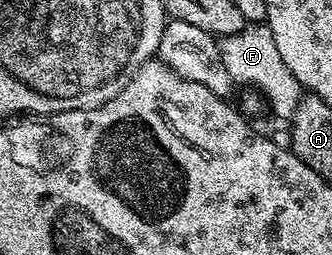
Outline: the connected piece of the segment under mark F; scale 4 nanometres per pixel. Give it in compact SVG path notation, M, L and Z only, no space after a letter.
M249 24L239 34L220 37L217 45L219 64L225 67L225 72L233 80L245 84L241 86L255 86L260 92L264 103L277 116L282 116L285 122L292 121L295 110L299 106L303 89L299 78L291 74L287 62L283 62L279 49L275 47L275 34L271 34L268 24Z

